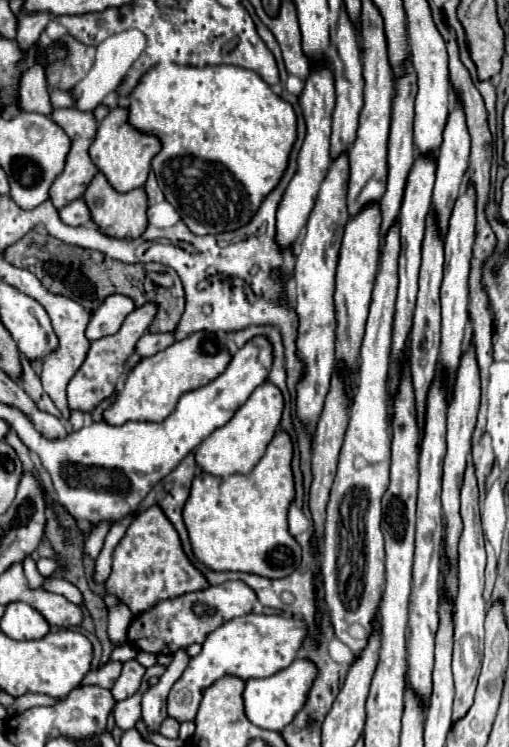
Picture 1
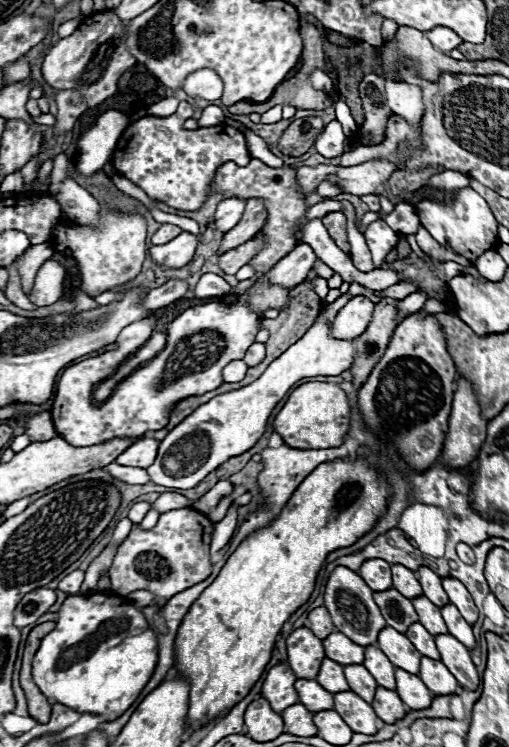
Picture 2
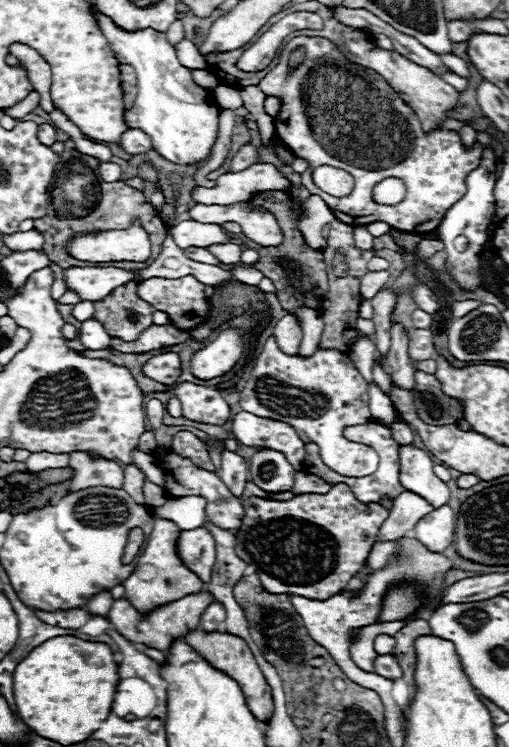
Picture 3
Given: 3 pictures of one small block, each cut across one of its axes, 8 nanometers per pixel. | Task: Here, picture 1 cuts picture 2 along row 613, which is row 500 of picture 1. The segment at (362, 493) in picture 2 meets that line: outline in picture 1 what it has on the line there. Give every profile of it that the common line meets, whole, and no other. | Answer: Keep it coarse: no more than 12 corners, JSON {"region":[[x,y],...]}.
{"region":[[292,438],[252,472],[196,472],[184,524],[218,572],[286,578]]}

